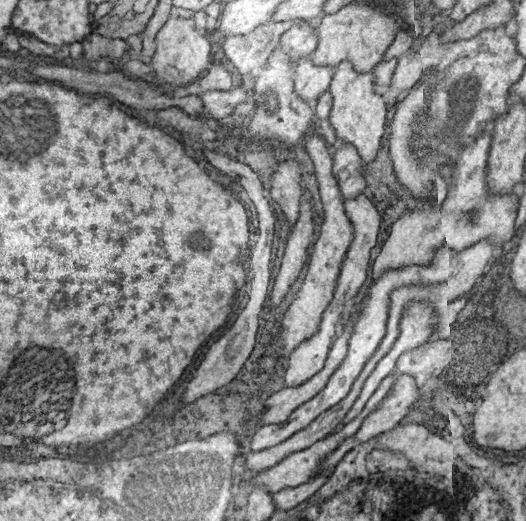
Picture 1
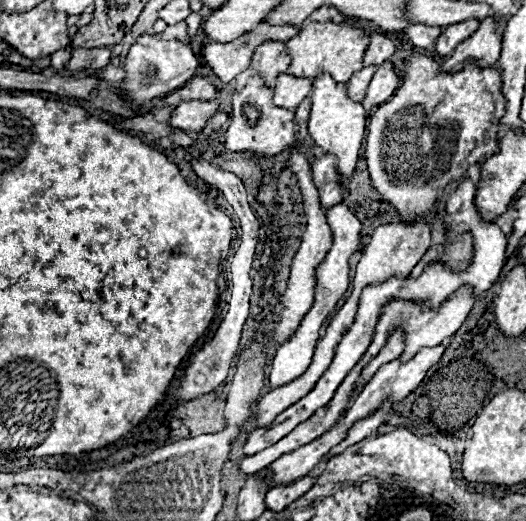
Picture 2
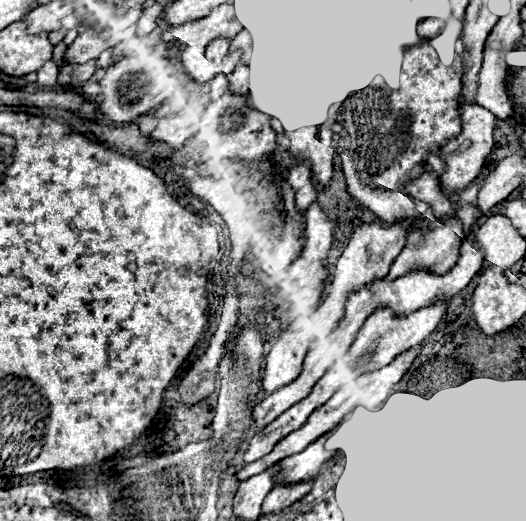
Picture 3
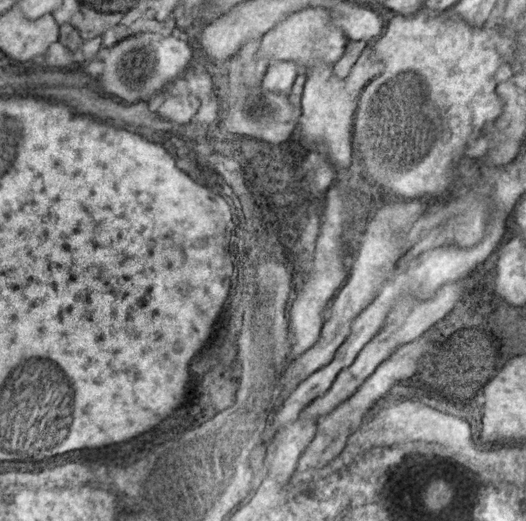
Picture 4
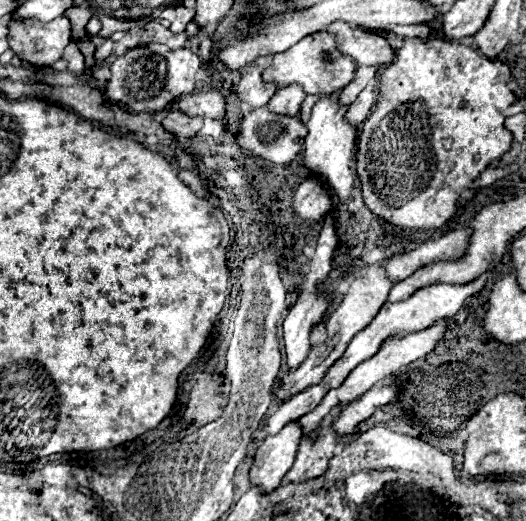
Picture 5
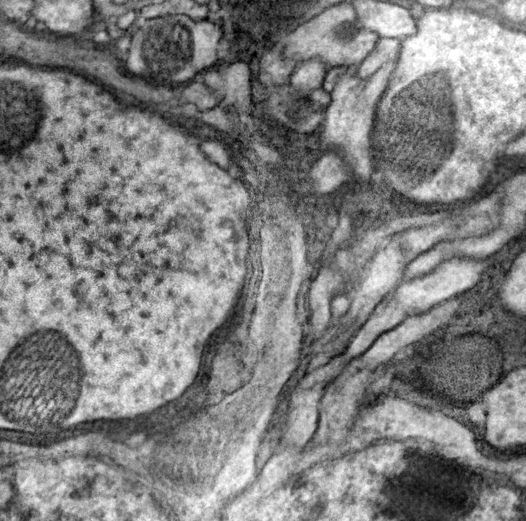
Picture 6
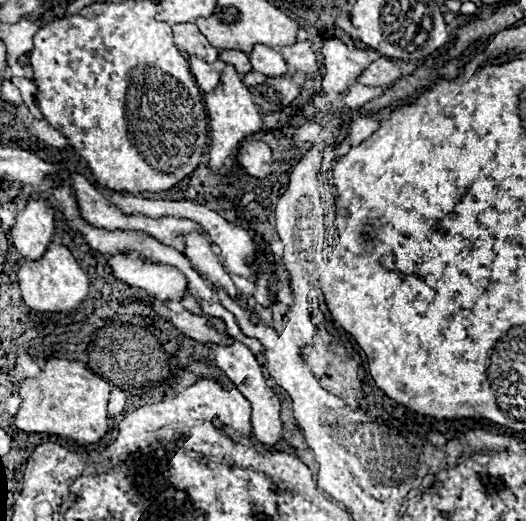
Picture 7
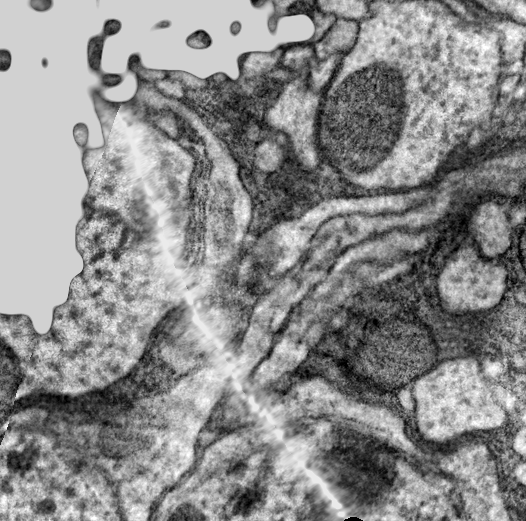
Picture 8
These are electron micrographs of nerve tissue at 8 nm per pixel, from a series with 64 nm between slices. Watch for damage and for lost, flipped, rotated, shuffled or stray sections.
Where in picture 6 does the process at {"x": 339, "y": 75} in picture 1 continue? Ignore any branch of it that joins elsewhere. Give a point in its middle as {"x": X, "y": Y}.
{"x": 349, "y": 120}

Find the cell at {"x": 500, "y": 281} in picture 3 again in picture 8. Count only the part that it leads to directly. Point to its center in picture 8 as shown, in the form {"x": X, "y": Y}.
{"x": 468, "y": 284}

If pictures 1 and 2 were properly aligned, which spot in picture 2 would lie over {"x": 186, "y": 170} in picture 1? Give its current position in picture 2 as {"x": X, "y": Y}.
{"x": 167, "y": 179}

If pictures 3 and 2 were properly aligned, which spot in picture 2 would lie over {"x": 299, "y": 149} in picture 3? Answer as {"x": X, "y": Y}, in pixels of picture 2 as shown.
{"x": 322, "y": 149}

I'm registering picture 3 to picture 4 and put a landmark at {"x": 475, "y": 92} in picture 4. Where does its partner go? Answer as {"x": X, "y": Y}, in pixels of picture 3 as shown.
{"x": 439, "y": 109}

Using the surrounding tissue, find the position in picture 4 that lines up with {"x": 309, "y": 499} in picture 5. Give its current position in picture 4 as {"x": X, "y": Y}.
{"x": 330, "y": 477}

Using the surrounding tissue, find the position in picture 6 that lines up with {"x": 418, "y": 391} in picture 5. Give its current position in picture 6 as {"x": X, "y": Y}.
{"x": 439, "y": 362}

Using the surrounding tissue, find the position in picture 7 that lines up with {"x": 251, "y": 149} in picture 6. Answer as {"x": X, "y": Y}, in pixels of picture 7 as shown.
{"x": 326, "y": 126}

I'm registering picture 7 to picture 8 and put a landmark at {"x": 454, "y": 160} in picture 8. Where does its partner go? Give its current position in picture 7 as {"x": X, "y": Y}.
{"x": 74, "y": 163}

